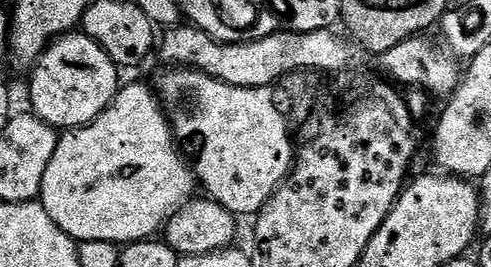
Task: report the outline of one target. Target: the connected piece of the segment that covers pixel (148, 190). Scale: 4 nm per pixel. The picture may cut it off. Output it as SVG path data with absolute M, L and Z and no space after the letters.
M124 84L115 98L111 100L111 106L97 119L93 119L87 125L81 125L77 129L64 132L57 143L57 151L53 151L53 159L49 159L49 167L45 167L45 179L41 179L41 191L38 200L49 211L49 219L61 227L72 237L75 242L80 241L111 241L120 247L130 245L133 241L145 241L154 238L164 232L165 226L188 201L196 196L197 182L195 174L175 143L175 134L171 131L171 122L165 112L154 88L147 85Z

